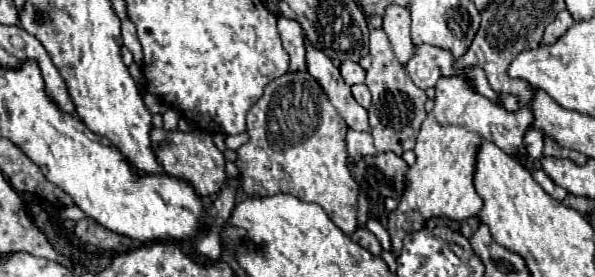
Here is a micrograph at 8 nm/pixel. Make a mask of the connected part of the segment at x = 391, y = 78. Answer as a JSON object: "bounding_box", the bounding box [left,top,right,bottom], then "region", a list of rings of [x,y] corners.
{"bounding_box":[365,28,427,156],"region":[[[371,28],[371,40],[369,40],[369,52],[371,52],[371,68],[367,70],[365,84],[373,94],[373,106],[369,108],[369,122],[371,122],[371,134],[375,148],[379,152],[393,152],[401,156],[407,150],[413,150],[415,138],[419,134],[421,122],[425,120],[425,102],[427,96],[421,88],[417,88],[405,68],[397,62],[391,42],[383,30]]]}

